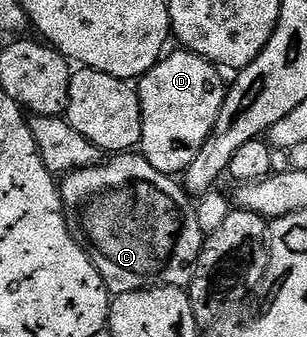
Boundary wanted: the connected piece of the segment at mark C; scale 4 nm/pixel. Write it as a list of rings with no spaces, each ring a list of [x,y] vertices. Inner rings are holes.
[[[118,153],[99,163],[97,167],[70,172],[69,175],[61,180],[60,190],[62,192],[62,205],[66,213],[66,221],[70,225],[70,230],[76,233],[82,246],[85,247],[90,255],[90,260],[96,265],[100,277],[104,277],[106,288],[110,290],[111,296],[132,293],[133,291],[143,291],[146,287],[189,288],[194,276],[194,270],[196,269],[196,261],[202,252],[204,232],[200,229],[200,217],[198,216],[195,200],[175,176],[165,175],[156,169],[152,169],[150,162],[141,153]]]

